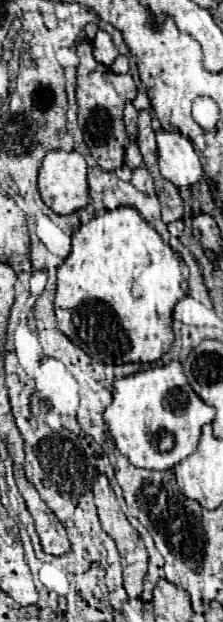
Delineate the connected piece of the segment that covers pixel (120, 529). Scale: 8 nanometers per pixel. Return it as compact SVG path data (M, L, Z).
M100 474L98 480L94 482L94 500L96 500L96 508L98 508L102 528L114 538L114 542L120 550L120 556L126 562L124 568L122 568L124 570L124 588L126 588L130 598L136 598L136 596L142 594L142 584L144 584L144 576L146 576L146 570L148 570L148 552L146 552L144 540L136 532L136 528L128 522L124 512L120 512L120 504L118 504L118 500L114 496L114 490L112 490L112 486L110 486L110 482L104 474Z

